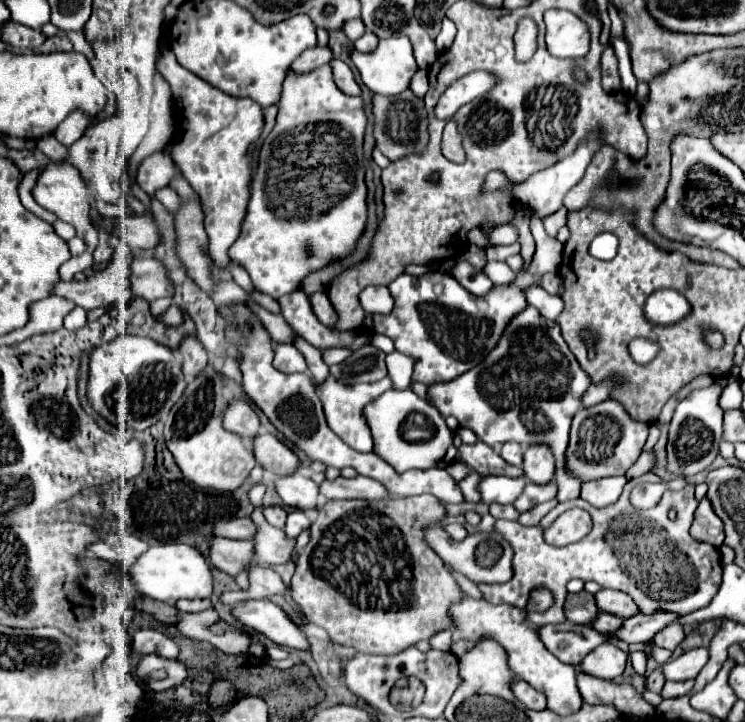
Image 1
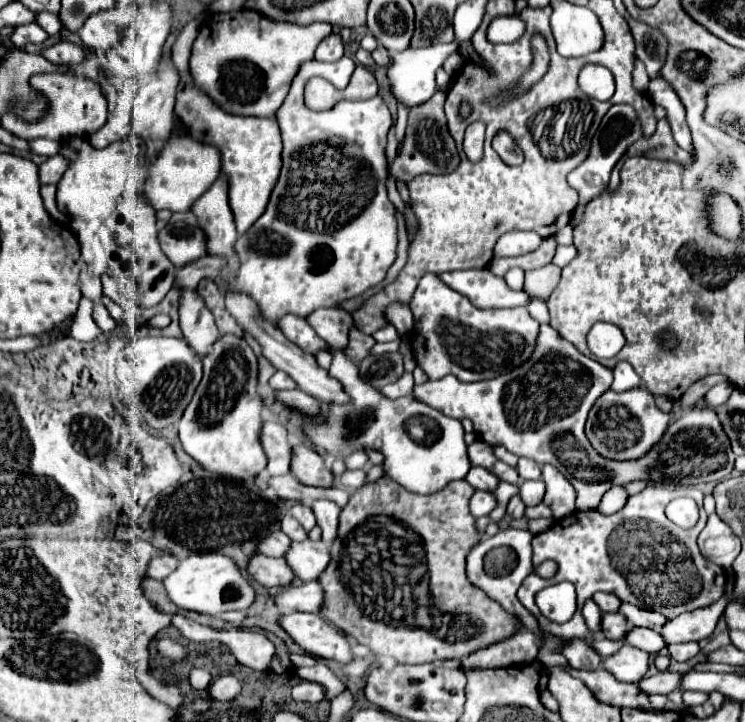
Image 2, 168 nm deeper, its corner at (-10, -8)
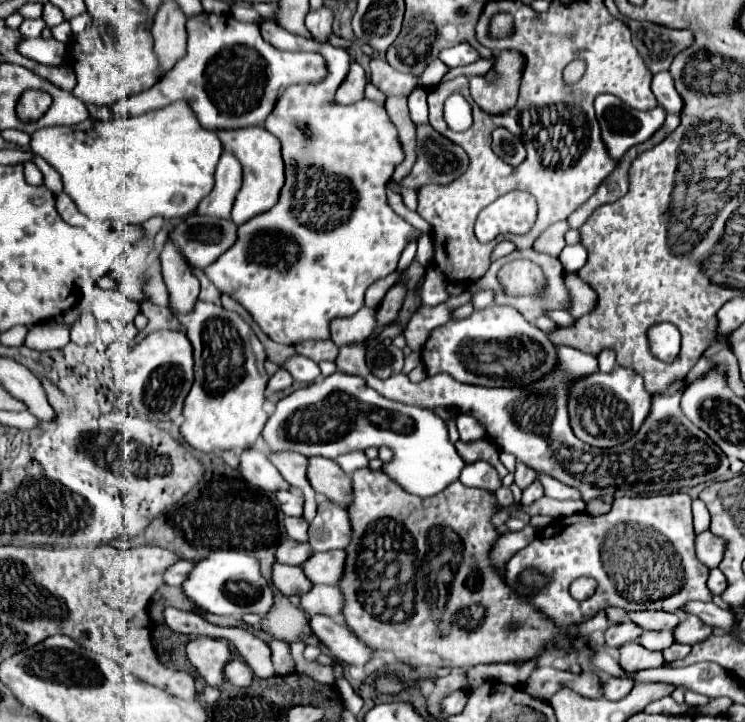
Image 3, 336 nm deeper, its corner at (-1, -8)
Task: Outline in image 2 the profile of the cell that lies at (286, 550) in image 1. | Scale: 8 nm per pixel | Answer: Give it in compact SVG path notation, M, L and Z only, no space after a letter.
M308 538L304 542L292 542L284 560L300 580L316 580L330 562L328 550L330 546L326 542L314 542Z

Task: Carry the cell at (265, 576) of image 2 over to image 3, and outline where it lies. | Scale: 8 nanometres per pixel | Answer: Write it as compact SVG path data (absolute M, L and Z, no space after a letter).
M285 564L273 566L273 584L285 596L301 596L313 588L313 582L305 576L301 566L285 566Z

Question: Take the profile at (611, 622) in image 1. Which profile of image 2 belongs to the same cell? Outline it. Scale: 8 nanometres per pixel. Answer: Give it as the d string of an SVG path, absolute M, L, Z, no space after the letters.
M632 628L628 634L626 634L626 642L634 648L640 648L648 654L656 654L660 652L666 644L662 640L662 636L656 632L656 630L650 630L650 628Z

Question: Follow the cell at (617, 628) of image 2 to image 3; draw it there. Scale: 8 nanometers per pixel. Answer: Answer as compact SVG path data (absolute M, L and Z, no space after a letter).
M623 622L623 624L615 624L605 632L605 644L611 648L619 648L627 642L635 642L645 630L639 628L633 622Z

